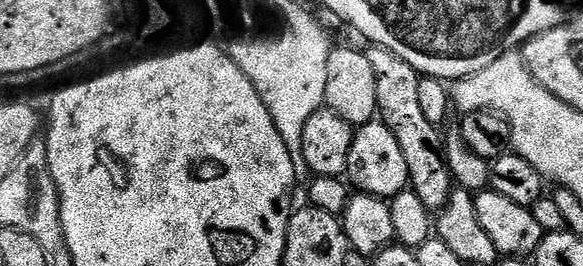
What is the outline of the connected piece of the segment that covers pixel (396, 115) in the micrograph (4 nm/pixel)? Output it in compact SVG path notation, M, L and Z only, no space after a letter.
M381 51L378 54L378 57L374 56L372 58L372 63L375 71L375 95L377 96L379 120L389 128L391 135L395 135L395 139L399 139L399 147L403 147L403 159L407 162L409 184L413 193L419 195L419 200L429 210L440 211L445 208L450 195L453 194L455 182L447 163L445 137L441 133L442 130L426 119L419 103L419 83L421 82L422 74L418 73L415 67L411 67L411 63L407 63L407 59L399 59L399 55L388 51Z

